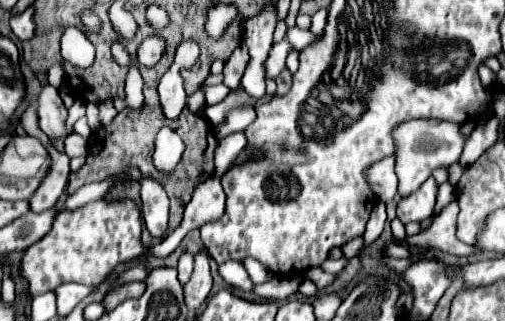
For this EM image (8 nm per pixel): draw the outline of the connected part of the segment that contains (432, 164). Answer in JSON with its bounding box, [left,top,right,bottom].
[393,119,465,197]

